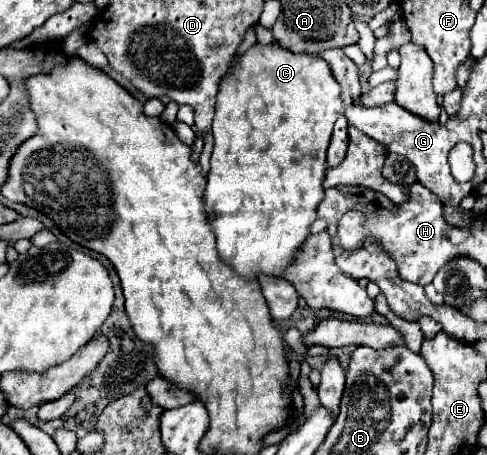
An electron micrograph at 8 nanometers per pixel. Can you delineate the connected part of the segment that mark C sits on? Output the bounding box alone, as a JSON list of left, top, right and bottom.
[204,43,344,279]

